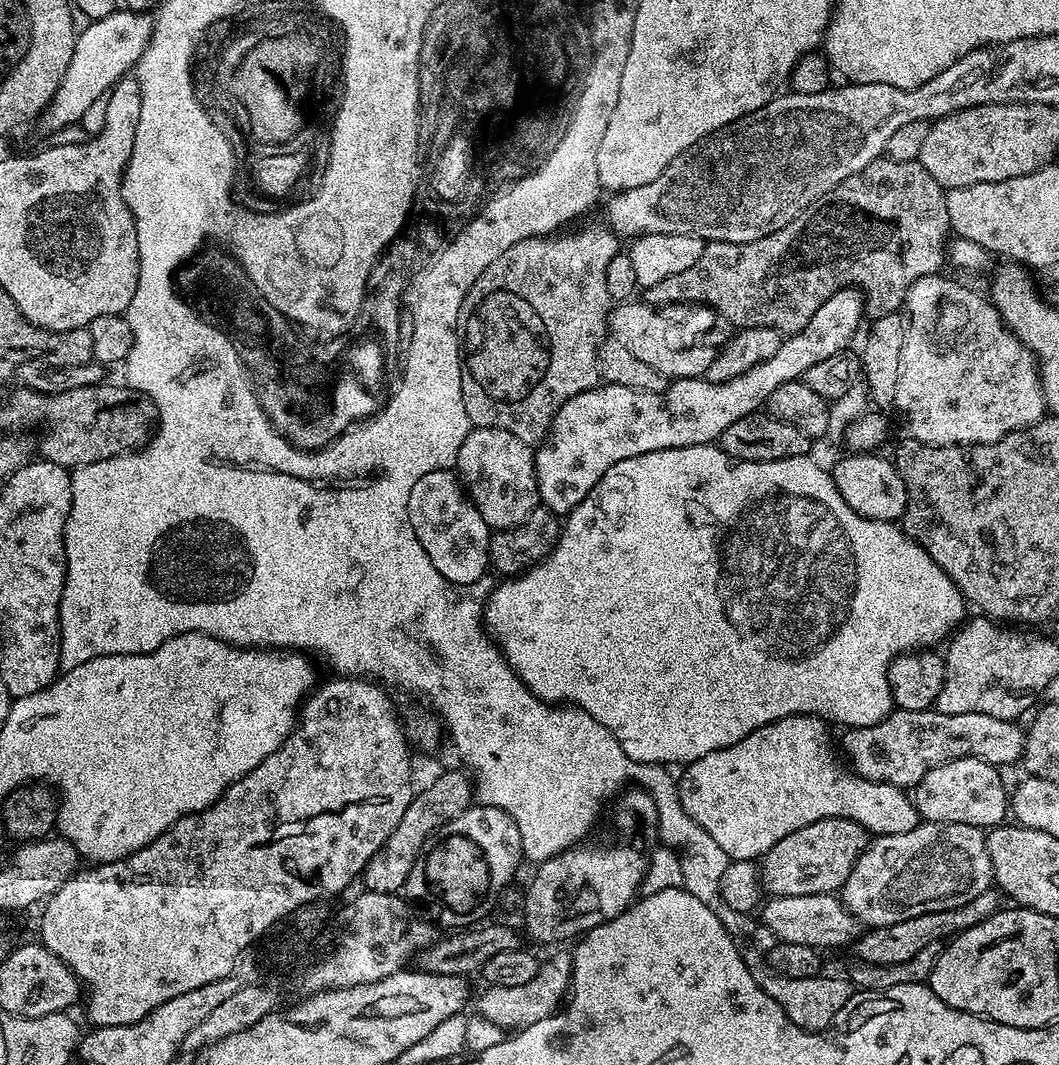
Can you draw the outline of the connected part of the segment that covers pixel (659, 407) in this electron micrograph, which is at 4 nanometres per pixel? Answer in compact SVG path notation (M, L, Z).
M839 288L830 298L826 298L826 302L822 306L818 306L818 314L814 314L814 318L810 318L810 322L802 330L791 333L787 338L781 339L778 350L770 358L766 358L766 362L758 362L752 368L746 370L738 378L730 378L726 382L714 382L713 384L706 378L695 376L694 378L686 378L685 380L673 380L669 383L665 392L635 392L630 390L630 386L618 386L607 382L601 383L595 388L586 390L582 394L578 394L574 398L570 398L558 410L558 414L552 419L552 424L548 428L546 439L535 449L536 458L536 477L538 478L538 490L540 491L540 504L557 514L567 514L573 512L575 508L582 502L582 498L586 498L590 494L590 490L594 490L594 486L606 474L606 470L610 470L610 466L614 466L618 462L622 462L626 458L638 458L647 452L657 452L658 450L670 450L671 448L685 448L686 446L698 446L699 444L711 444L719 441L720 436L726 430L726 426L730 426L733 422L738 422L738 418L746 418L751 412L759 412L767 405L770 394L774 394L774 390L778 390L778 386L782 386L782 382L790 382L791 380L799 380L806 374L806 370L810 370L810 366L815 366L818 362L823 362L826 358L834 358L834 354L845 351L849 347L848 344L856 336L856 331L860 328L860 319L866 316L866 297L859 288Z

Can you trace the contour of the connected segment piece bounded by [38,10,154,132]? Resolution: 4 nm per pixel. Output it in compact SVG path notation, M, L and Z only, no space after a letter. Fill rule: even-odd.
M117 10L106 18L83 25L76 37L74 58L70 58L70 66L66 66L66 74L54 98L38 118L41 130L60 132L78 123L96 103L99 105L118 81L135 69L152 37L153 23L148 12Z

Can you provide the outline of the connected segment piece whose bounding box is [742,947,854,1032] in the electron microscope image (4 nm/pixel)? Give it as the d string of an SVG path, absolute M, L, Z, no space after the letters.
M745 947L742 955L754 982L758 982L758 986L762 986L762 990L766 990L766 994L770 994L770 998L774 998L774 1002L778 1002L778 1006L782 1006L782 1010L788 1015L790 1022L794 1022L794 1026L798 1026L802 1030L823 1032L825 1028L832 1027L838 1010L849 1007L848 999L851 998L852 992L854 993L854 988L843 975L840 977L821 974L814 978L786 978L779 976L768 967L768 961L763 951L759 952L756 948L747 949Z

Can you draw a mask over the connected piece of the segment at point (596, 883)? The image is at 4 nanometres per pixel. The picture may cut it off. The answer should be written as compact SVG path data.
M589 842L581 843L579 846L574 848L568 848L562 854L558 854L554 858L549 860L539 861L538 867L540 868L536 872L536 877L528 884L528 893L524 896L524 928L523 931L526 933L528 931L528 936L532 940L537 940L540 944L560 944L563 940L575 941L577 938L584 935L585 932L594 930L600 924L605 924L610 922L614 918L618 918L618 914L622 914L628 908L631 908L634 901L637 899L638 893L640 891L640 884L643 882L644 875L648 868L647 855L639 852L632 844L588 844Z

